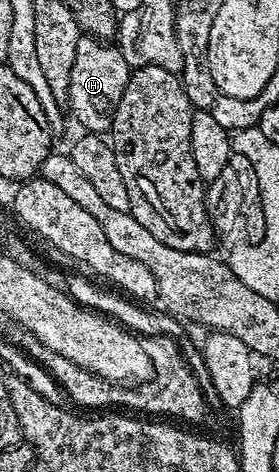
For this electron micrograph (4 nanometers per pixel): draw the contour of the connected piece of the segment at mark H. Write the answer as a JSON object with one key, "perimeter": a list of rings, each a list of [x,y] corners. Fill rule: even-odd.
{"perimeter":[[[81,36],[74,56],[74,68],[70,72],[70,88],[66,103],[67,109],[72,109],[81,131],[101,136],[111,131],[114,112],[118,108],[118,100],[122,100],[129,73],[126,56],[122,56],[119,46],[108,40]]]}

